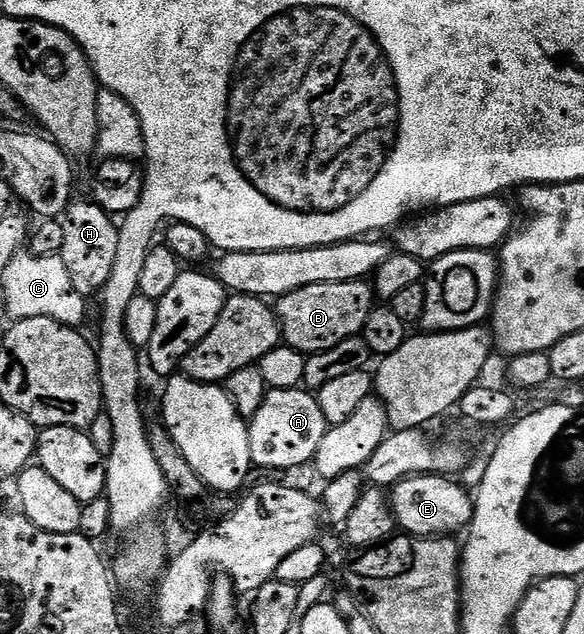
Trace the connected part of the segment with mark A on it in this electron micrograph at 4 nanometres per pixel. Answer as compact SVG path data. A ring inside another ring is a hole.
M306 388L268 389L267 398L261 403L257 415L249 418L249 451L251 464L263 469L295 469L298 465L314 462L317 447L321 447L321 439L325 439L329 426L325 415L321 415L319 398Z

